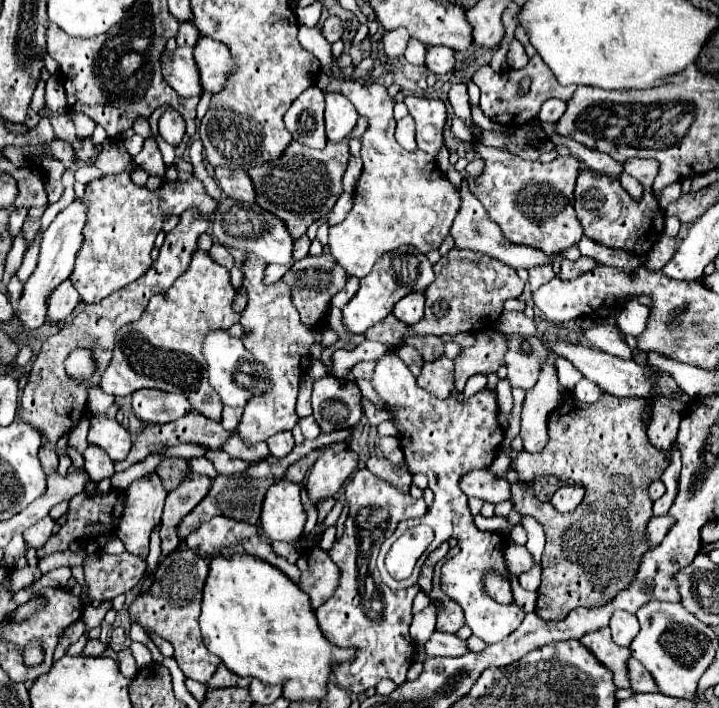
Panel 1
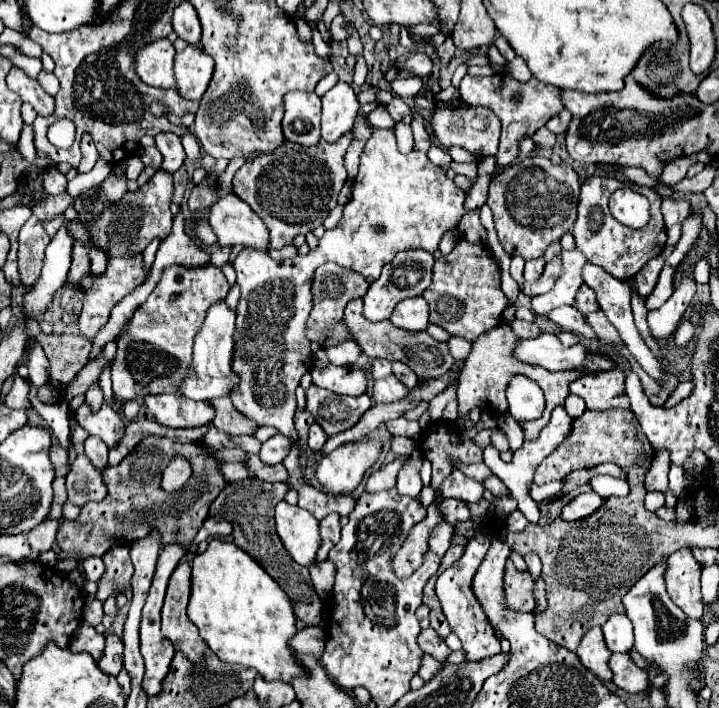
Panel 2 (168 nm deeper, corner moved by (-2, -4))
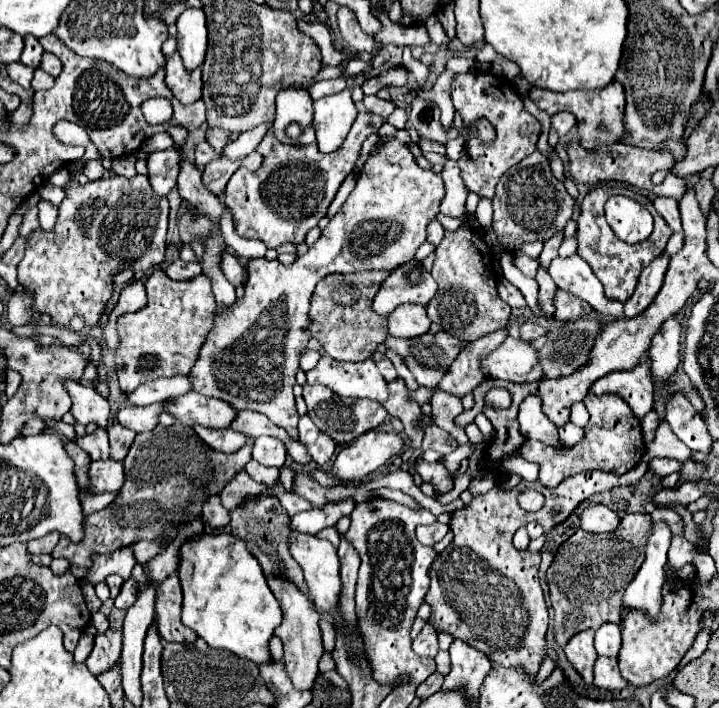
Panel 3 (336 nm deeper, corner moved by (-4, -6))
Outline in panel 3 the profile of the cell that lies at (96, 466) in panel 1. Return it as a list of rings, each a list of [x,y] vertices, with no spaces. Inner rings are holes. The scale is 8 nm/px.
[[[97,428],[93,434],[77,438],[77,444],[91,456],[91,460],[107,460],[109,458],[109,442],[105,430]]]

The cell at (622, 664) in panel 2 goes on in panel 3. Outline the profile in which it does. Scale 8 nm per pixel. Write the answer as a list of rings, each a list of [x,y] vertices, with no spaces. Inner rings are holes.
[[[599,656],[595,662],[595,682],[593,684],[605,690],[623,690],[629,686],[629,682],[625,682],[625,678],[619,672],[617,658],[605,658],[605,656]]]

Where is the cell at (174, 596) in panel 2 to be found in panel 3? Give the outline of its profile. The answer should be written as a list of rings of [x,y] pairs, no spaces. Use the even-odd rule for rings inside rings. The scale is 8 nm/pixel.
[[[173,574],[157,586],[155,600],[157,630],[161,638],[167,642],[193,642],[197,638],[197,632],[193,632],[181,622],[181,602],[183,602],[181,582],[179,576]]]

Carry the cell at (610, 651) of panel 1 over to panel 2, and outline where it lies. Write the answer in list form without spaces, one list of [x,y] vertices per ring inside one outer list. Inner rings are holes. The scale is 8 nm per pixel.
[[[593,626],[591,630],[587,630],[587,634],[583,634],[575,654],[581,664],[591,670],[599,680],[611,680],[611,670],[607,666],[607,658],[611,656],[611,652],[607,650],[607,646],[603,646],[601,626]]]

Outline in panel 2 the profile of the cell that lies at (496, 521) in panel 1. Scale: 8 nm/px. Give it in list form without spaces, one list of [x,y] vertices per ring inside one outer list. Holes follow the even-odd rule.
[[[439,522],[435,526],[435,530],[431,530],[431,534],[429,534],[429,548],[435,550],[435,554],[439,554],[439,558],[441,558],[449,548],[451,536],[453,536],[453,526],[449,522]]]

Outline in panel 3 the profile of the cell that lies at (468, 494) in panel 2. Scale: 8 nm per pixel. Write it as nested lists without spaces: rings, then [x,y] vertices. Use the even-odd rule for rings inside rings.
[[[417,460],[417,472],[423,478],[423,482],[433,484],[439,492],[451,492],[453,490],[453,476],[447,472],[447,468],[441,462],[427,464],[425,460]]]

